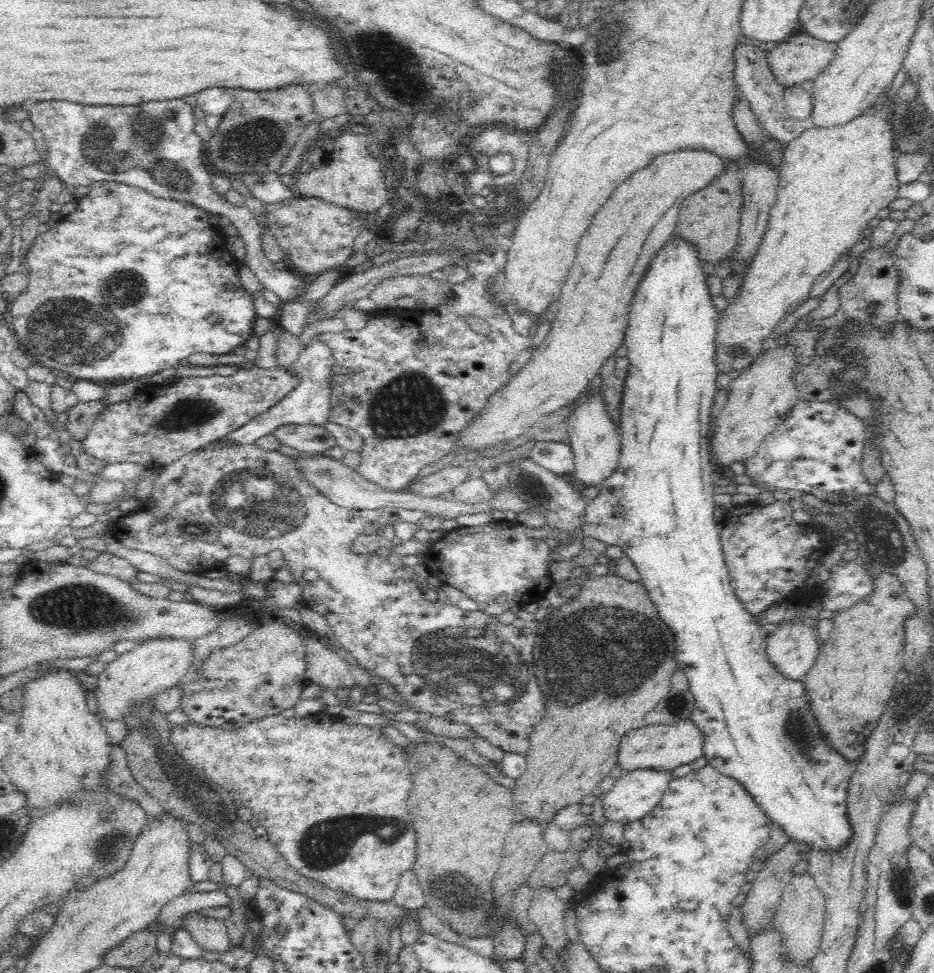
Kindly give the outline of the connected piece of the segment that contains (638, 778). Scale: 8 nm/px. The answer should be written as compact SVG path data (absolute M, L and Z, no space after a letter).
M636 768L632 772L622 772L621 776L615 779L612 788L605 792L605 818L617 820L624 825L632 820L640 820L642 816L646 816L660 803L673 778L672 770L658 768Z

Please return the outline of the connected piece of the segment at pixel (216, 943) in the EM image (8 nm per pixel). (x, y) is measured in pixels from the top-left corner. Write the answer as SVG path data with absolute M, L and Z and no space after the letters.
M201 910L188 912L181 919L181 927L188 930L200 948L214 952L226 952L230 938L224 921L206 916Z

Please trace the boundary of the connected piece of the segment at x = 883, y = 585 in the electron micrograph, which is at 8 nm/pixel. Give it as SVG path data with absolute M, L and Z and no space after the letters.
M876 572L872 577L872 592L851 607L839 610L833 619L833 630L825 640L818 654L818 660L805 675L804 687L816 721L826 740L851 762L864 752L864 744L875 730L886 704L891 698L896 675L902 670L904 651L904 623L912 615L918 614L916 605L905 591L903 582L891 572Z

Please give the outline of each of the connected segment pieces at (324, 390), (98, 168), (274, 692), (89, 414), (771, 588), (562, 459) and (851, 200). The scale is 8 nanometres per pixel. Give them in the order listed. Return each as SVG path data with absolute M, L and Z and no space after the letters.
M314 338L311 345L302 349L298 359L291 363L291 369L299 375L300 379L298 384L278 404L274 404L266 412L250 418L244 426L228 432L220 440L216 440L216 442L212 442L200 449L205 449L212 445L247 445L254 442L254 440L258 440L261 436L270 434L272 430L276 430L282 424L324 424L324 422L328 421L328 408L330 408L328 396L331 386L328 380L330 380L331 368L334 365L335 362L334 358L332 358L332 353L330 353L330 348L326 347L322 341Z
M46 100L38 102L30 109L30 120L36 129L42 132L44 145L46 145L45 166L54 172L62 183L71 187L90 187L99 181L113 181L118 184L128 184L132 187L142 188L154 197L160 199L178 200L182 203L192 204L210 215L229 217L232 225L239 230L240 237L246 249L245 264L258 277L258 281L264 288L272 290L283 300L294 300L296 296L304 294L304 288L308 288L310 277L294 273L293 271L279 271L274 269L273 262L265 256L263 250L263 229L249 208L244 206L232 206L223 196L217 194L211 184L212 172L218 172L210 160L208 160L208 141L194 132L194 124L197 119L192 113L192 106L182 100L152 100L138 106L82 106L72 104L68 100Z
M279 616L259 629L252 629L240 642L225 649L216 649L216 652L206 657L206 662L200 668L200 678L192 684L184 685L180 707L192 723L222 729L239 728L248 722L278 715L282 710L294 707L301 698L302 688L309 682L305 679L305 667L305 650L298 627Z
M103 398L92 400L92 402L78 401L72 408L67 410L67 430L76 440L82 441L84 436L96 420L99 414L110 404Z
M777 498L776 501L771 504L763 505L757 504L756 507L752 508L748 514L746 514L746 506L744 506L744 510L742 508L738 508L736 512L732 509L726 514L727 521L725 521L725 525L720 526L720 542L722 543L722 548L724 551L724 558L730 573L731 585L733 586L733 591L736 593L736 596L740 599L740 602L744 605L744 608L747 609L748 612L751 612L752 615L758 616L761 614L761 617L764 615L764 610L770 606L773 602L779 602L782 600L793 601L794 596L798 594L798 592L804 592L806 590L806 578L808 578L808 574L812 572L812 568L818 564L818 560L822 555L822 550L824 547L824 540L821 537L821 534L815 530L815 527L810 524L800 524L795 523L794 519L792 519L792 513L795 511L793 506L791 505L788 499L780 500Z
M535 440L528 451L528 458L535 464L560 476L575 469L574 453L566 440Z
M885 92L857 119L840 126L818 128L807 125L805 131L783 150L778 166L777 200L769 215L768 230L764 232L764 240L752 258L742 288L730 296L728 307L719 314L715 336L718 372L742 371L750 366L762 352L762 345L774 326L784 320L794 304L810 294L814 280L840 256L843 259L857 242L862 241L862 231L868 228L869 221L898 198L894 135L888 121L892 116L892 104L884 103L884 100Z

